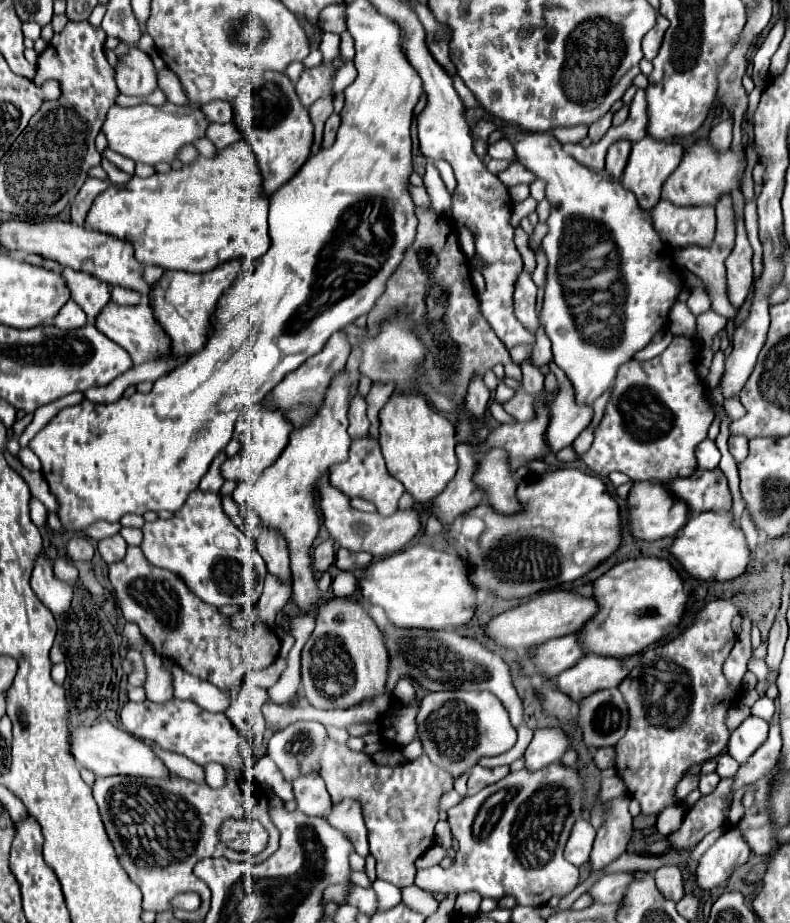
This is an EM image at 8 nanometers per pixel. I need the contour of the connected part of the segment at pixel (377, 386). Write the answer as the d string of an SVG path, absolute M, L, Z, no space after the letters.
M372 383L370 393L366 395L366 403L368 403L368 419L372 421L370 427L370 435L374 439L378 439L378 411L384 407L384 403L388 401L388 397L394 393L394 383Z

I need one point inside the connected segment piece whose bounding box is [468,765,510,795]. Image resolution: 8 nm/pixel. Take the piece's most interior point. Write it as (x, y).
(479, 778)

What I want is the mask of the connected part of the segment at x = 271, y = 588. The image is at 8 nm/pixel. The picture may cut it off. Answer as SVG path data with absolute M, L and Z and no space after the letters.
M266 575L266 581L264 581L264 593L258 601L258 607L256 609L248 609L248 611L242 611L242 615L234 615L234 627L238 629L244 629L248 627L254 619L266 623L266 625L274 625L274 617L276 613L288 603L290 599L290 583L288 581L282 581L274 575Z

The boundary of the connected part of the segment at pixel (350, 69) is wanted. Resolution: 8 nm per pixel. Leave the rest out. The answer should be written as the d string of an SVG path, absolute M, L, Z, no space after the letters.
M344 61L344 65L334 73L334 79L332 79L332 91L334 93L342 93L356 77L356 69L354 69L354 63L352 61Z

